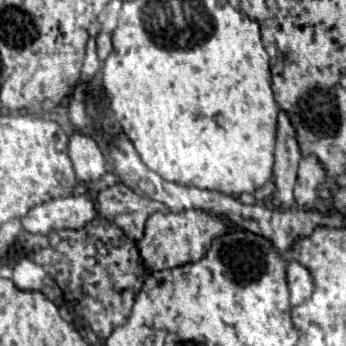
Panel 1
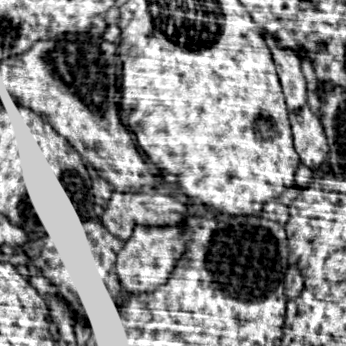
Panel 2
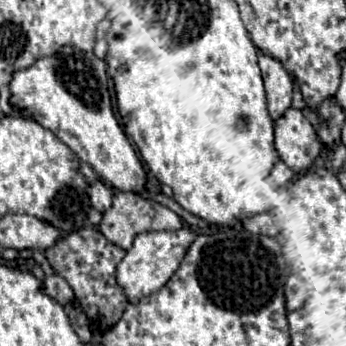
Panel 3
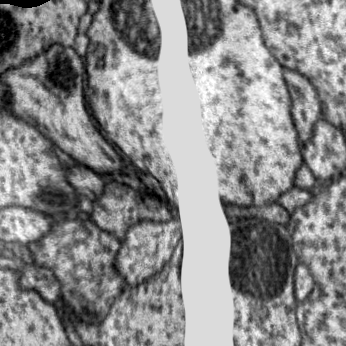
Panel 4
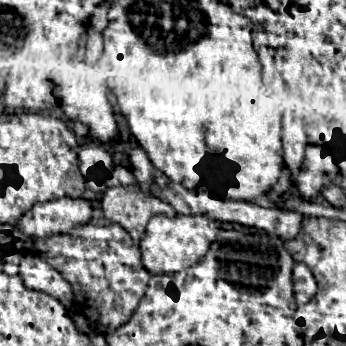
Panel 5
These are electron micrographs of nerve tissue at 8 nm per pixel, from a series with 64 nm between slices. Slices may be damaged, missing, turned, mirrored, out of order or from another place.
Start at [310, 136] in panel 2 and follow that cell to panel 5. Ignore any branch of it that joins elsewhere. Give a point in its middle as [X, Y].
[319, 167]

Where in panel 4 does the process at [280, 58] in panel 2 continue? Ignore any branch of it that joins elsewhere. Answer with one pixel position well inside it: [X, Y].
[308, 109]

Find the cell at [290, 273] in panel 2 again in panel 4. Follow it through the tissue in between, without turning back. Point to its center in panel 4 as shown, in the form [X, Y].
[304, 284]

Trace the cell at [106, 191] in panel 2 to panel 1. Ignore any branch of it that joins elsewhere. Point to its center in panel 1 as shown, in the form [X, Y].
[89, 165]

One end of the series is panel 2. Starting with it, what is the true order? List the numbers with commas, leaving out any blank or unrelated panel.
2, 3, 4, 5, 1

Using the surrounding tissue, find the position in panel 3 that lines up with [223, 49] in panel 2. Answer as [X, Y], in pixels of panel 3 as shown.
[208, 44]

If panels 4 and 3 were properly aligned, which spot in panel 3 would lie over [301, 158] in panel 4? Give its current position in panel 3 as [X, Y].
[274, 154]

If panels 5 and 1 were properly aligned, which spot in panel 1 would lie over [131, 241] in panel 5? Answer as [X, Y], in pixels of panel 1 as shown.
[124, 241]

